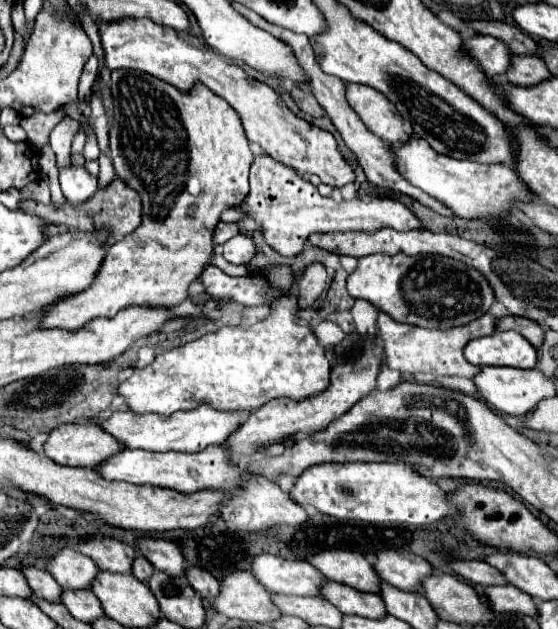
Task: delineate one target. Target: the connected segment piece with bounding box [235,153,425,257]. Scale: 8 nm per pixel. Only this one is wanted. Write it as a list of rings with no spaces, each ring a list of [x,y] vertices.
[[[265,153],[255,157],[251,165],[251,191],[235,209],[247,219],[259,223],[265,243],[283,257],[293,257],[303,251],[303,245],[311,233],[377,233],[385,227],[401,233],[425,229],[411,209],[391,197],[375,195],[369,201],[353,197],[341,203],[333,201],[331,197],[321,197],[313,183]]]

